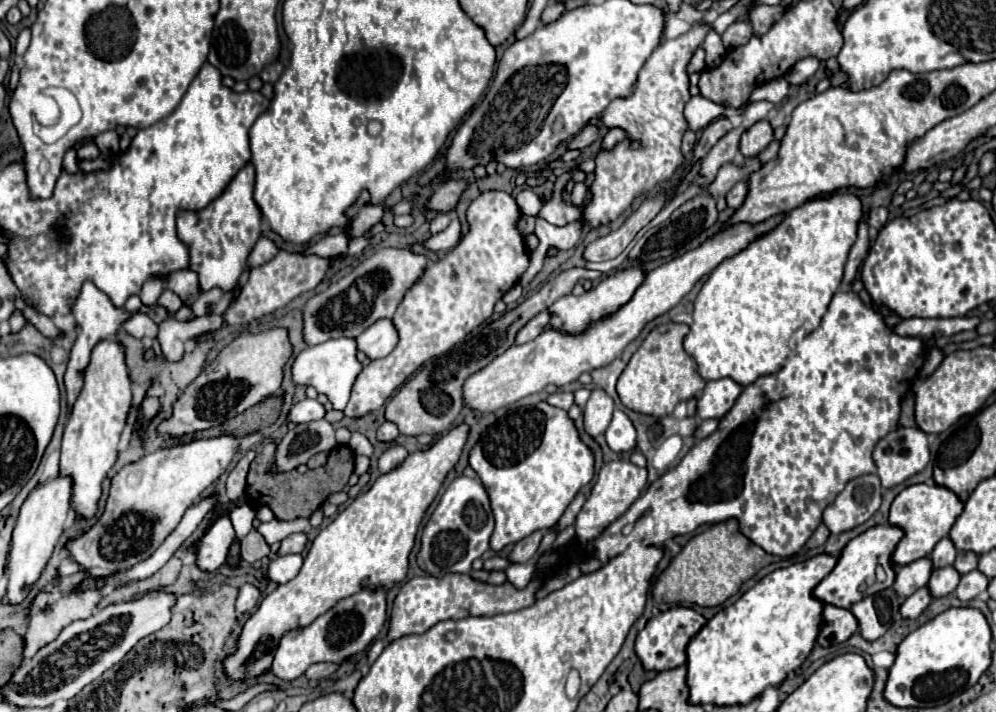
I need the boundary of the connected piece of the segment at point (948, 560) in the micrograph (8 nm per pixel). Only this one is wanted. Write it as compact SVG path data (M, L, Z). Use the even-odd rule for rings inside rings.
M943 538L935 544L929 558L933 562L933 568L945 568L945 566L951 566L955 562L955 556L957 556L957 550L955 550L953 542L949 538Z

